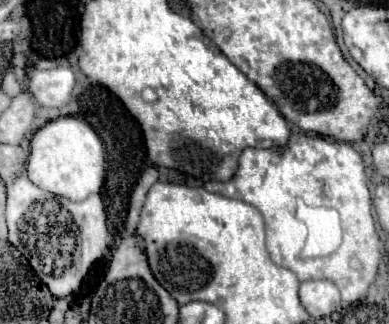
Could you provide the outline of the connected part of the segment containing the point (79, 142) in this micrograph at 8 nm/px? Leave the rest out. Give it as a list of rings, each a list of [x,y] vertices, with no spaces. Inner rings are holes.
[[[76,116],[50,120],[36,130],[30,146],[28,180],[32,184],[74,202],[100,192],[106,174],[106,152],[102,140],[86,120]]]

